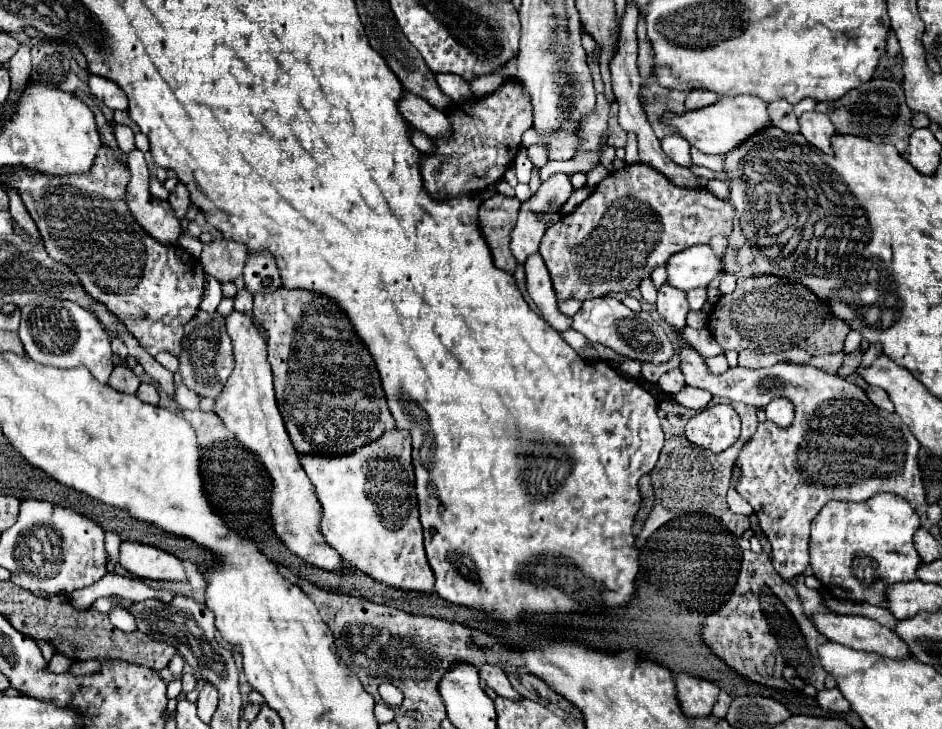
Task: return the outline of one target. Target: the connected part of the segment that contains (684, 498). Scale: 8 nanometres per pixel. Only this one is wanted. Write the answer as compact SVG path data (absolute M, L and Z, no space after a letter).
M662 400L658 404L658 418L660 418L660 426L664 430L664 448L660 452L660 458L658 458L654 470L650 472L652 488L654 488L654 508L652 508L648 520L644 522L642 532L636 536L636 548L642 548L646 538L652 532L656 532L662 524L666 524L668 520L678 518L682 514L690 514L690 512L704 512L704 514L716 516L724 524L724 528L734 536L742 536L742 532L746 528L750 528L748 518L732 514L726 504L726 492L730 488L732 466L738 456L738 446L728 448L724 454L712 454L708 450L702 450L702 448L696 448L694 444L690 444L684 436L684 426L688 424L688 420L694 414L696 414L696 410L684 408L676 402Z

